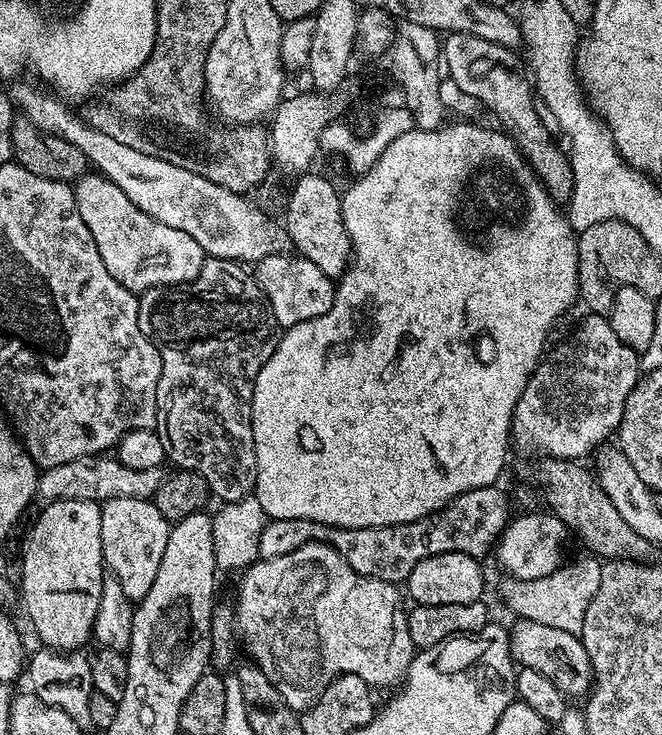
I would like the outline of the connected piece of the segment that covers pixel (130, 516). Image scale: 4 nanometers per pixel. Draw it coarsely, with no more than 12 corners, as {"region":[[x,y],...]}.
{"region":[[151,499],[100,504],[105,569],[146,598],[170,521]]}

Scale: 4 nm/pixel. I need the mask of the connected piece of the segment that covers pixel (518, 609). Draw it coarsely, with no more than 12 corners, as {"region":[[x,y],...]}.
{"region":[[603,563],[540,579],[505,577],[519,619],[579,636]]}

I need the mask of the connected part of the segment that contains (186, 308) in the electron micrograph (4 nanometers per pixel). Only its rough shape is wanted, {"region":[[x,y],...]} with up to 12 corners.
{"region":[[239,263],[139,293],[167,463],[256,490],[278,325]]}

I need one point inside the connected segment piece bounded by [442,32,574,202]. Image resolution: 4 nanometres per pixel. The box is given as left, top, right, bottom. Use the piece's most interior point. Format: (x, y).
(487, 71)

